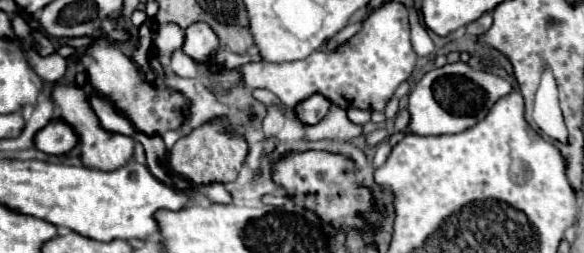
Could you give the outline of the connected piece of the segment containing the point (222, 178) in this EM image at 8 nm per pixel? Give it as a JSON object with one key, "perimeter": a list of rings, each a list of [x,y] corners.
{"perimeter":[[[208,122],[196,130],[192,130],[188,136],[180,138],[172,150],[168,152],[168,168],[172,174],[182,176],[186,180],[190,180],[192,184],[200,186],[200,184],[228,184],[232,180],[236,180],[242,162],[246,158],[248,152],[248,144],[240,138],[240,136],[230,136],[230,134],[222,134],[218,132],[220,124],[216,122]]]}

